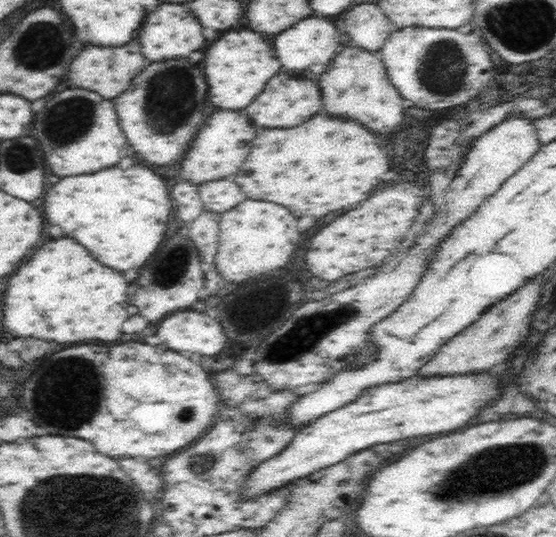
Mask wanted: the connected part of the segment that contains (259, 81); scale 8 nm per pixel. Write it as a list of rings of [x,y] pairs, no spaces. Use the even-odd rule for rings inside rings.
[[[254,30],[226,32],[222,38],[218,38],[208,48],[206,60],[204,60],[210,102],[220,108],[226,108],[226,110],[246,108],[264,90],[266,82],[276,72],[280,72],[280,68],[282,68],[282,64],[274,56],[272,44],[266,40],[264,34],[254,32]]]

